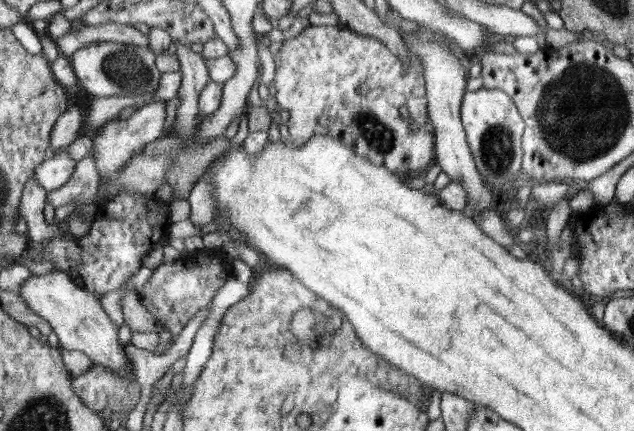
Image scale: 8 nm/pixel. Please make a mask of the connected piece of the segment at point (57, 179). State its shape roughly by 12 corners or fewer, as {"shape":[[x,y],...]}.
{"shape":[[66,151],[44,159],[32,179],[48,193],[76,169]]}

